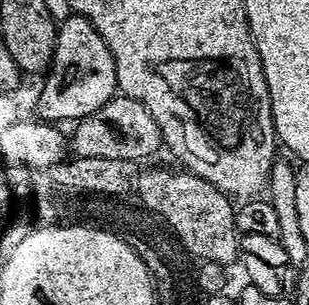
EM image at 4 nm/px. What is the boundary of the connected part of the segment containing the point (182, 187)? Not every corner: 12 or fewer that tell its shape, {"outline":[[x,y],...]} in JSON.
{"outline":[[152,169],[137,196],[209,261],[240,257],[236,205],[208,179]]}

